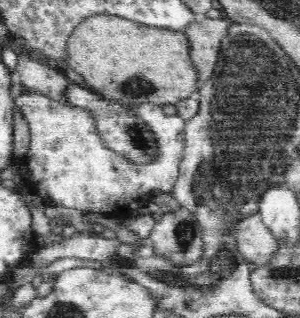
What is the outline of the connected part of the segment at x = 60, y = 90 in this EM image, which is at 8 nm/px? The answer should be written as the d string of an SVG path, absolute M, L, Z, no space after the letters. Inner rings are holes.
M28 51L18 54L16 74L20 75L24 88L35 91L44 97L51 97L54 101L66 103L64 93L70 81L64 73L50 68Z

